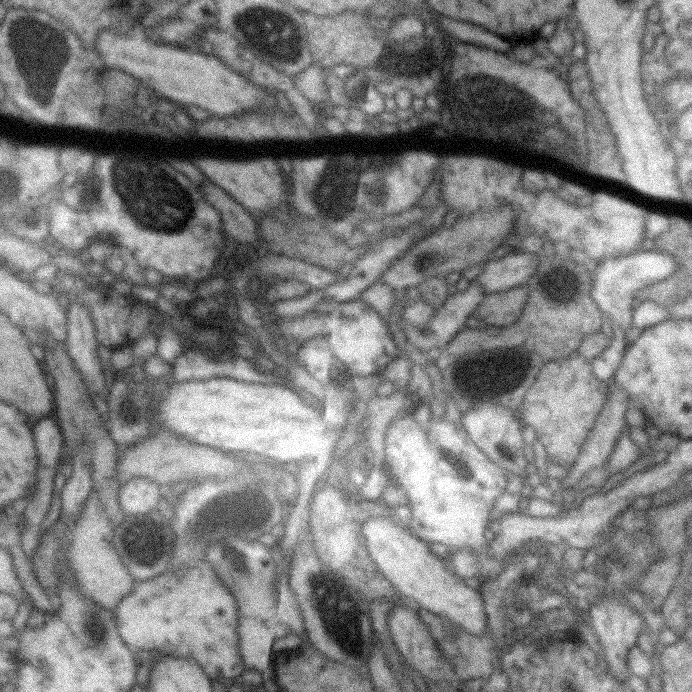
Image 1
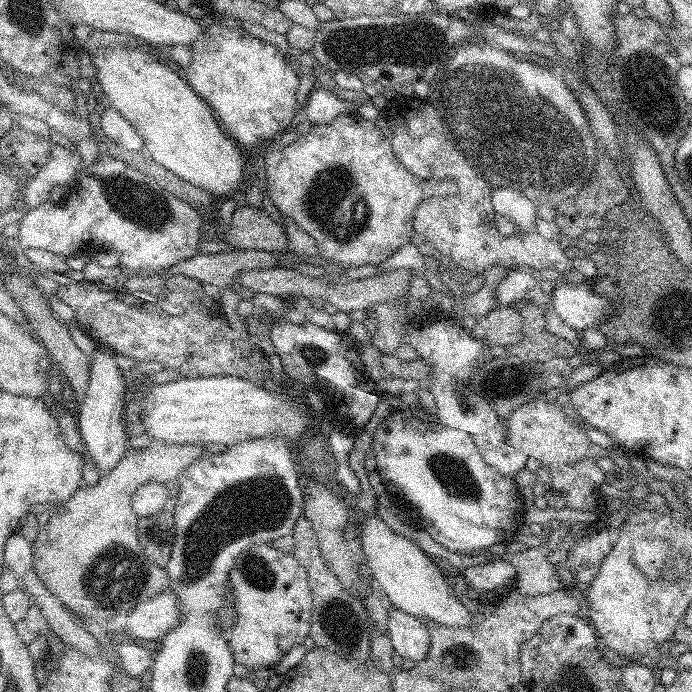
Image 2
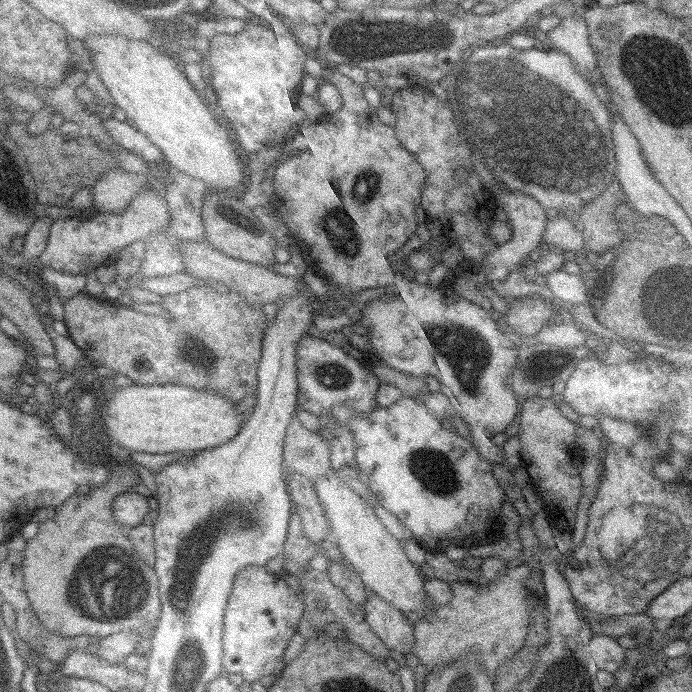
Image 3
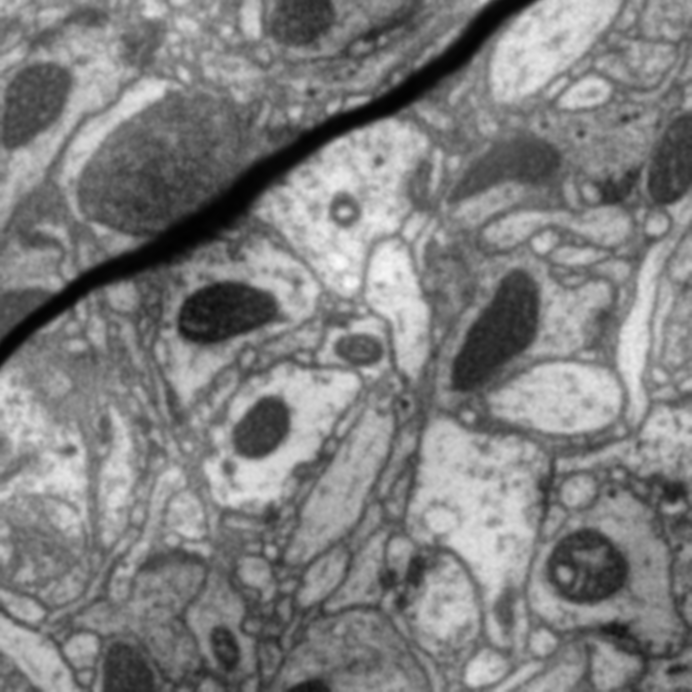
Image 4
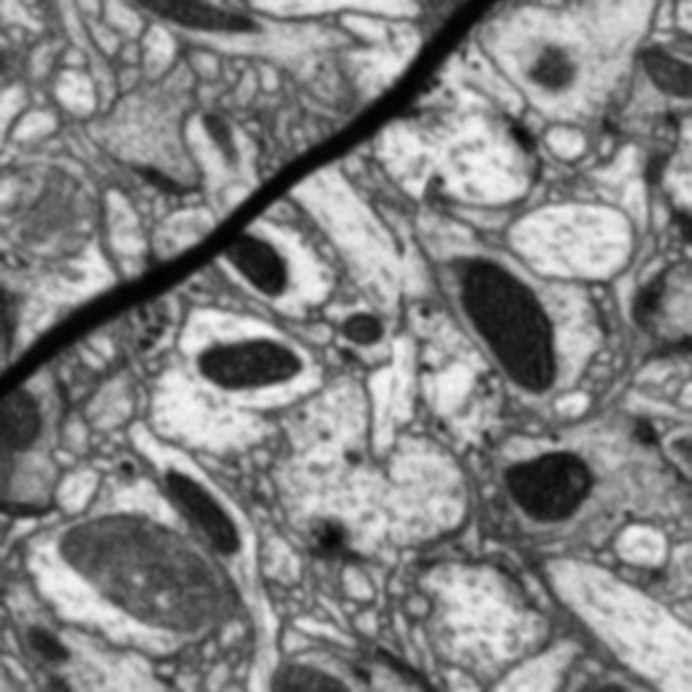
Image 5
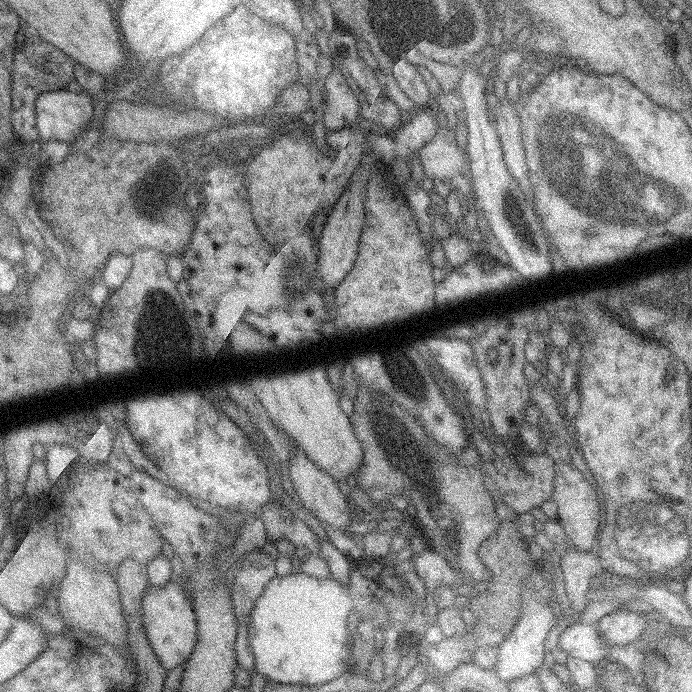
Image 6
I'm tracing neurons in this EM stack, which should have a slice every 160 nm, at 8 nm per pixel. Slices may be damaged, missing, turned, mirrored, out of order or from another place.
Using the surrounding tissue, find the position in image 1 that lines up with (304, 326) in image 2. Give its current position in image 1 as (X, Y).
(316, 335)

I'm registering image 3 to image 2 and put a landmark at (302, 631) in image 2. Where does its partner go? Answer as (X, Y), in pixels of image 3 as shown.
(294, 640)

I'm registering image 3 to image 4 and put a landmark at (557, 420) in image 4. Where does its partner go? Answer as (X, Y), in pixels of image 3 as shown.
(135, 440)

